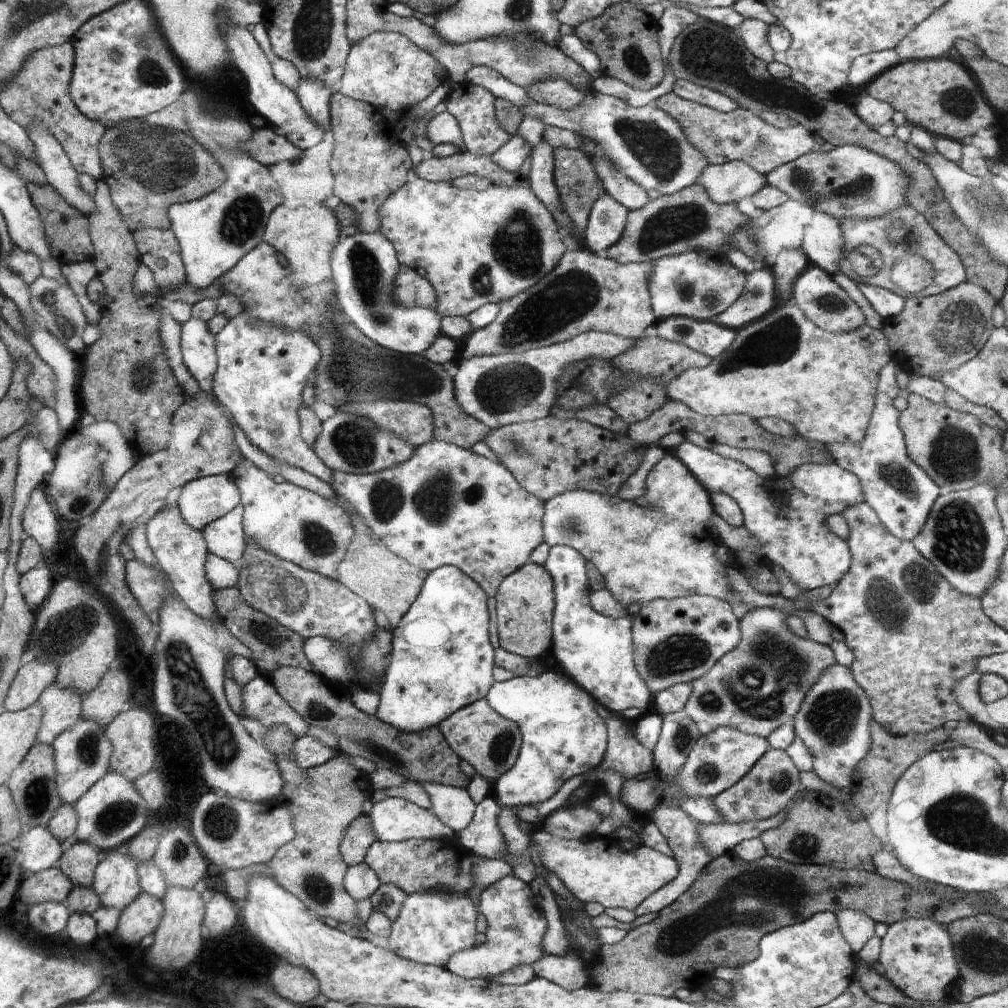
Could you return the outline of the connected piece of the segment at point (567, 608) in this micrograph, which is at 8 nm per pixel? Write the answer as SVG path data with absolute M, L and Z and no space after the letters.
M554 545L543 564L552 577L555 596L552 658L556 667L610 712L622 713L627 708L646 710L651 692L635 669L630 617L613 619L591 607L586 561L577 550Z

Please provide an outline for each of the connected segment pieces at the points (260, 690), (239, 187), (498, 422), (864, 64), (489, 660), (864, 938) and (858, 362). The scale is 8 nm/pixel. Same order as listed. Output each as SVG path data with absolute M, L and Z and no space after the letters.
M259 674L243 688L240 718L258 720L263 726L287 726L296 736L306 735L310 725L276 692L268 676Z
M192 81L181 98L185 102L190 136L215 156L227 174L220 189L196 201L177 203L169 208L170 229L181 245L189 283L204 288L261 244L273 210L282 205L285 198L268 167L241 152L241 144L252 138L254 128L250 125L248 112L236 98L230 98L228 102L216 90L202 88L202 84L196 86Z
M588 331L573 336L567 341L537 349L528 349L521 353L504 353L499 355L482 355L458 361L458 373L453 377L455 399L461 409L471 417L483 422L491 430L512 423L523 423L547 417L557 400L558 380L575 362L584 359L599 358L609 361L625 353L638 339L629 339L612 333Z
M894 49L857 56L848 69L847 86L858 88L868 85L876 76L896 66L900 61Z
M456 566L429 572L418 598L391 630L392 650L375 714L382 722L402 732L422 732L488 694L495 666L495 648L488 638L488 597Z
M838 909L839 929L855 954L875 935L875 920L856 909Z
M793 303L782 304L776 307L767 315L761 316L754 322L748 323L746 326L739 328L738 333L732 344L724 349L720 356L715 356L711 359L707 367L689 368L683 373L680 373L675 379L672 379L665 389L668 396L673 401L683 402L688 408L701 415L720 417L721 415L729 415L732 413L745 414L747 417L755 421L764 417L772 417L782 419L789 422L794 428L796 434L810 441L818 441L826 446L847 442L860 443L866 436L871 414L875 407L875 396L877 393L877 382L879 381L879 372L883 366L886 366L893 358L890 343L887 341L886 335L882 329L875 329L870 325L864 325L850 333L831 333L830 331L818 328L803 312L799 306Z

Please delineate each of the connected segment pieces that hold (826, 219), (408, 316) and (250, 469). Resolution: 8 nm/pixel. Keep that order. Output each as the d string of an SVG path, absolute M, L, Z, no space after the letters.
M813 208L810 222L806 225L803 241L809 262L816 267L834 276L839 272L839 264L845 246L843 245L843 234L841 224L833 216L819 213Z
M380 231L342 236L331 254L331 278L337 296L338 308L346 318L370 340L384 348L405 355L422 355L441 332L442 316L436 310L424 307L398 306L393 299L393 284L399 269L394 245Z
M245 456L242 458L232 474L240 492L239 502L244 507L244 542L256 542L260 548L293 562L294 566L337 580L338 566L354 534L348 511L340 508L336 498L328 500L290 482L275 482L269 472L258 468Z

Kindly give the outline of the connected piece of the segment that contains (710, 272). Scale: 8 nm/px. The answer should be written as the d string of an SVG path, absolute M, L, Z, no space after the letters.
M688 251L652 261L649 274L651 307L656 320L688 317L714 321L744 292L747 274L738 270L726 255L714 251Z

